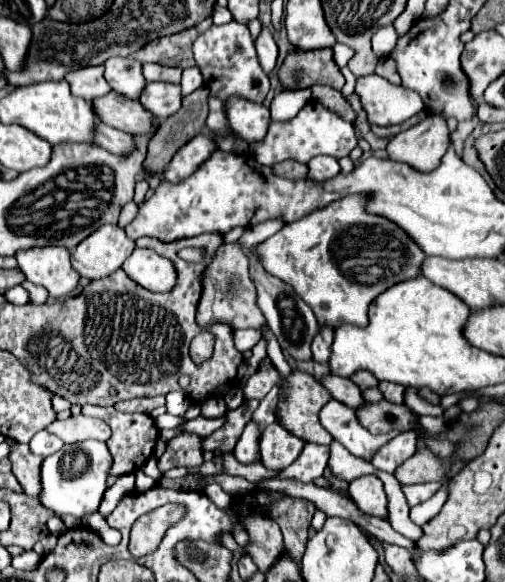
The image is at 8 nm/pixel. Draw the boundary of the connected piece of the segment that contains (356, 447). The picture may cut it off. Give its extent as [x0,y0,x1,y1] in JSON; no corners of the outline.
[320,399,398,461]

